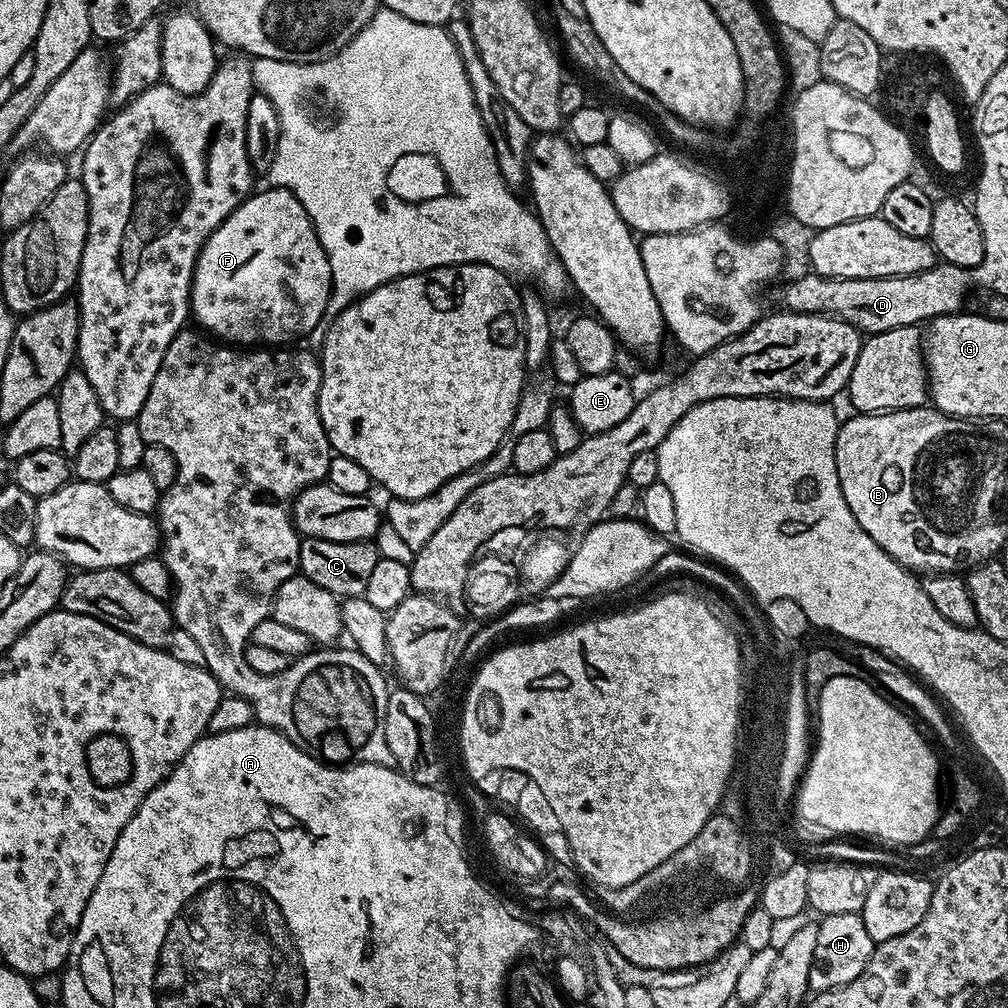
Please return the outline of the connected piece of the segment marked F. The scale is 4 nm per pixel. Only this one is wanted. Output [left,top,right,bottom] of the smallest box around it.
[190,186,332,346]

